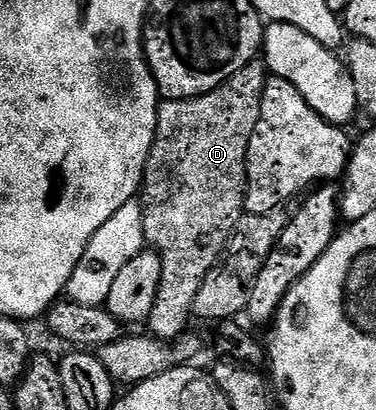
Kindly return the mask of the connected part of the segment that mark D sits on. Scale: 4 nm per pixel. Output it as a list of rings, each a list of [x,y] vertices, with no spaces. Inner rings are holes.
[[[264,61],[249,62],[238,74],[231,76],[219,88],[197,98],[165,100],[157,108],[157,131],[149,159],[145,165],[145,180],[139,191],[145,241],[161,255],[163,276],[159,280],[159,296],[147,323],[154,338],[172,340],[190,329],[195,296],[203,288],[207,272],[221,261],[225,247],[241,215],[246,213],[247,148],[251,132],[259,124],[261,93],[265,87],[267,67]]]

